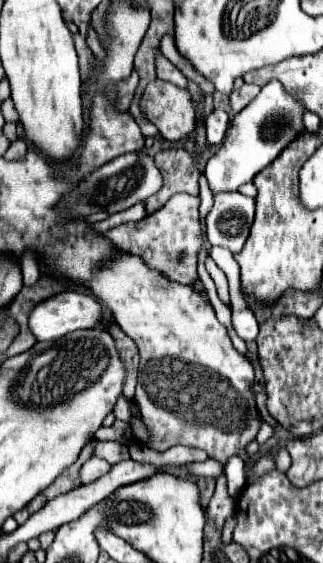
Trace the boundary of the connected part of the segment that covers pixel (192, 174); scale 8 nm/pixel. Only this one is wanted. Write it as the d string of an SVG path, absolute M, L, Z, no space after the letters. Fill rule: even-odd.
M164 149L154 159L164 175L164 187L144 201L148 213L158 211L176 193L198 195L198 179L202 177L202 171L192 153L186 149Z

